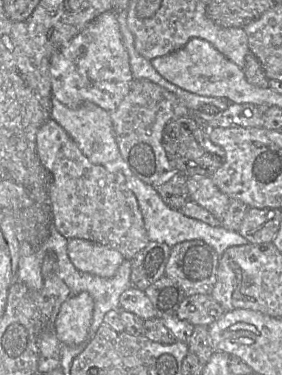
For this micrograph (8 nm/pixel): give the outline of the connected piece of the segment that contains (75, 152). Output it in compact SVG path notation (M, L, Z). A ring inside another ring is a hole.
M50 118L39 129L36 137L37 152L44 167L52 176L50 201L53 227L66 239L86 239L119 251L131 260L149 243L144 220L135 194L127 187L120 172L110 172L101 165L92 164L81 152L68 133Z

